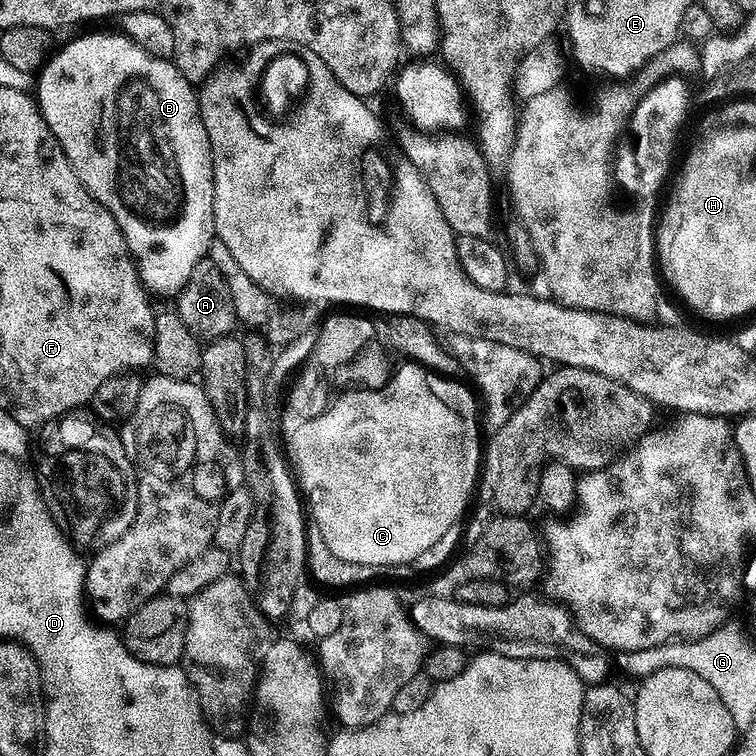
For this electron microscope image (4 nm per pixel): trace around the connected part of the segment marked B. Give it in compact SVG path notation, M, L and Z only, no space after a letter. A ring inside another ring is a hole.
M88 32L77 40L69 42L65 48L57 47L48 57L47 64L40 69L38 79L34 84L34 99L40 106L40 113L46 118L46 126L58 138L70 166L74 166L74 174L86 186L89 194L109 212L118 222L122 230L122 238L128 247L128 255L132 257L136 272L140 276L140 283L144 285L149 293L157 292L160 296L171 297L179 293L180 289L190 278L194 266L198 261L209 255L212 241L216 234L214 226L214 166L212 165L212 147L210 138L206 134L206 126L200 117L200 98L193 81L177 70L172 60L159 60L146 50L142 50L130 37L113 32Z

